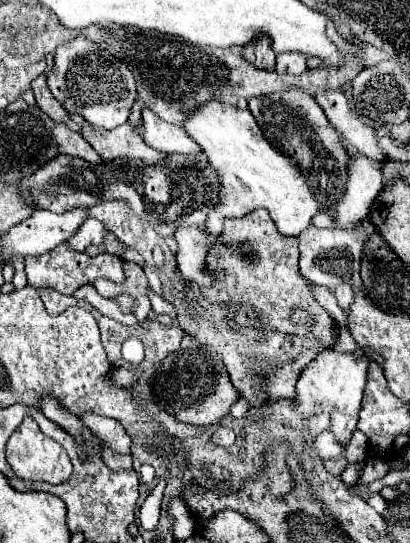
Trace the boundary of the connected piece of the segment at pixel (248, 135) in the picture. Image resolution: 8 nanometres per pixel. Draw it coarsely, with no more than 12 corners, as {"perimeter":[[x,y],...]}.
{"perimeter":[[210,100],[182,126],[222,182],[206,220],[266,208],[298,236],[326,208],[250,110]]}

